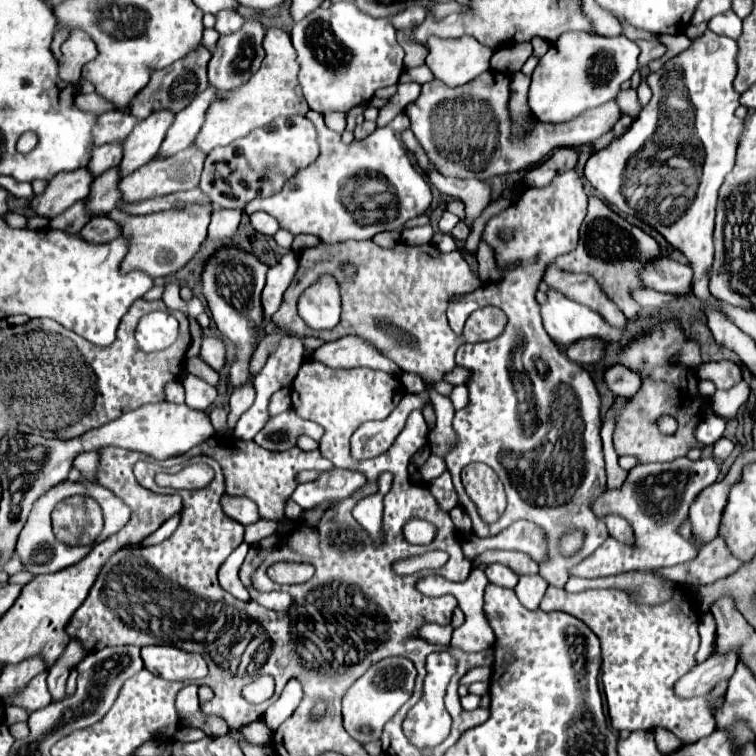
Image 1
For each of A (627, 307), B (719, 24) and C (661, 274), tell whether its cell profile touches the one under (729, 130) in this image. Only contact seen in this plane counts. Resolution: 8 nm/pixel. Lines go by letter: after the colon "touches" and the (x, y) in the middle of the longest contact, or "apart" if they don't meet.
A: touches (607, 203)
B: touches (720, 34)
C: touches (692, 278)

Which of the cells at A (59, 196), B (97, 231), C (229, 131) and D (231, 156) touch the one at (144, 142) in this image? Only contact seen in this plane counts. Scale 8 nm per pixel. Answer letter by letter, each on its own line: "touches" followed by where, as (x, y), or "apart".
A: apart
B: apart
C: apart
D: apart

